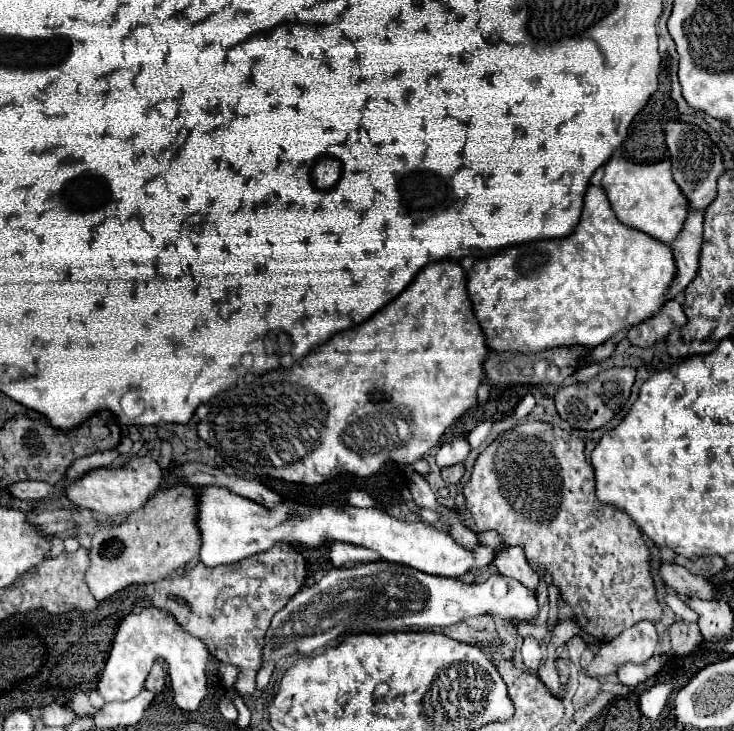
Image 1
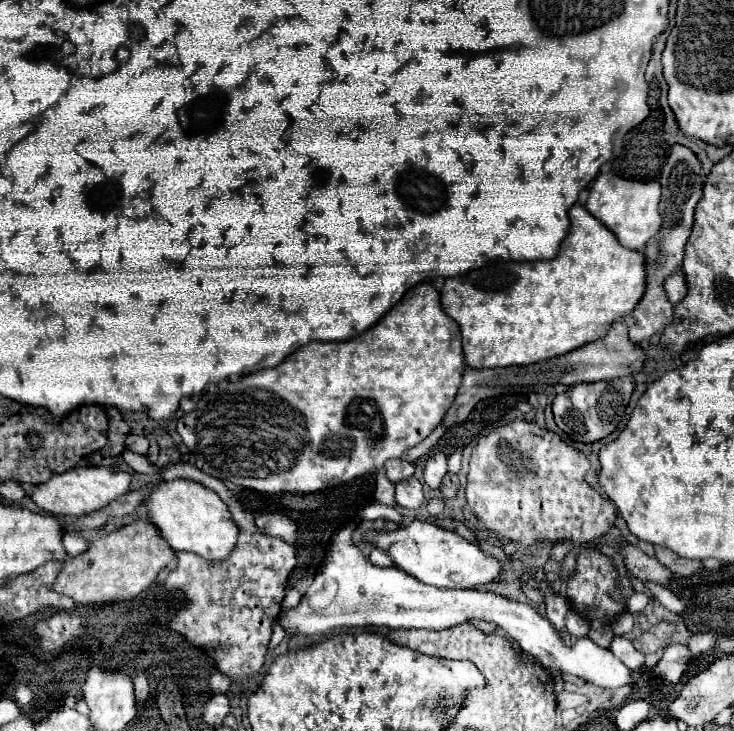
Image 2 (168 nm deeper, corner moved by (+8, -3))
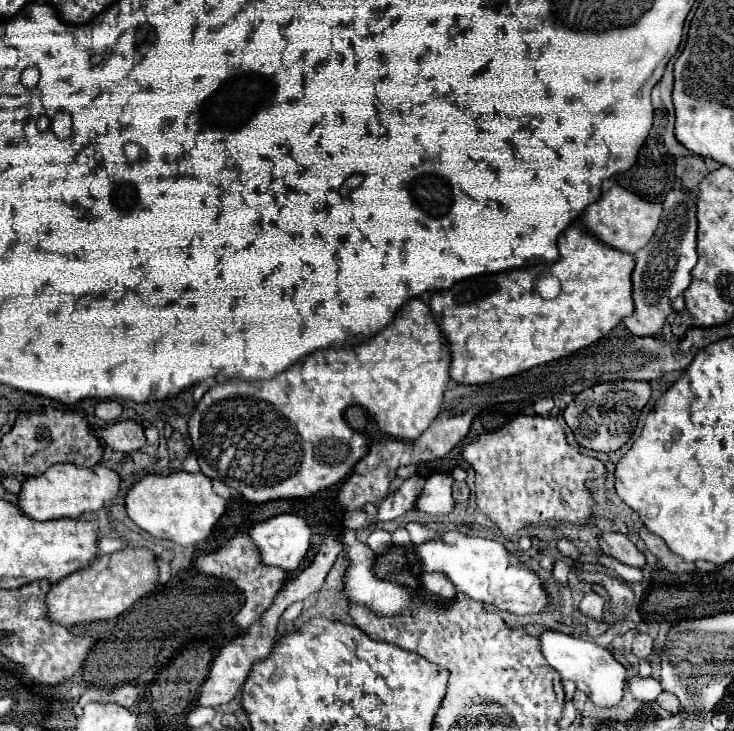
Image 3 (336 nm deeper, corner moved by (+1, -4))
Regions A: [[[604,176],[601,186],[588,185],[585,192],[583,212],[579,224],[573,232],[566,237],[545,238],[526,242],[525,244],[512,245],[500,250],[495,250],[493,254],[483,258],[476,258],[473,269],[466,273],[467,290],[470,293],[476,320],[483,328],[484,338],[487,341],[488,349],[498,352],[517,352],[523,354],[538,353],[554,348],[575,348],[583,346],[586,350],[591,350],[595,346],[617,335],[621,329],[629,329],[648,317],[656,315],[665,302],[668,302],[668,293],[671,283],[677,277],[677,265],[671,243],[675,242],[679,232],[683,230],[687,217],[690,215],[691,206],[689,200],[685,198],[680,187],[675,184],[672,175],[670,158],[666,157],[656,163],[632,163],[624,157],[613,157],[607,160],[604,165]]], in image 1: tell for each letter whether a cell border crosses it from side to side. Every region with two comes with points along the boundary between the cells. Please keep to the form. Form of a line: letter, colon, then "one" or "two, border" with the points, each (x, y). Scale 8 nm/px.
A: two, border (602, 186), (612, 211), (619, 220), (669, 245)

